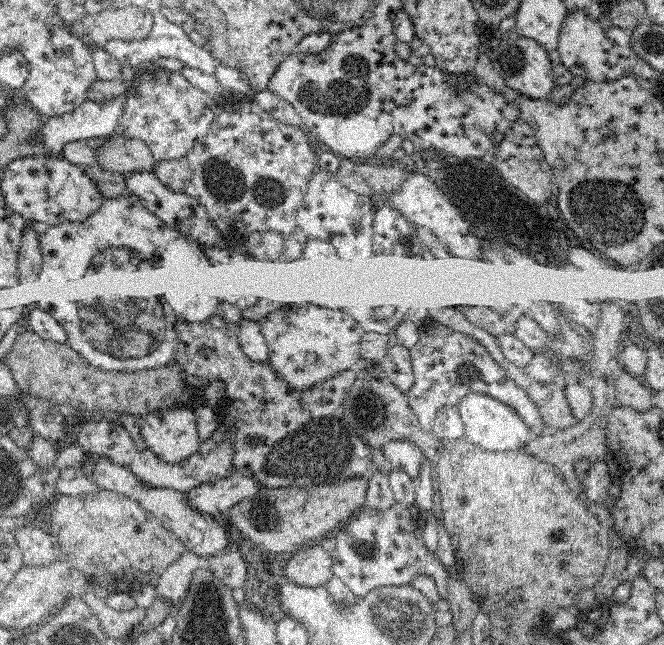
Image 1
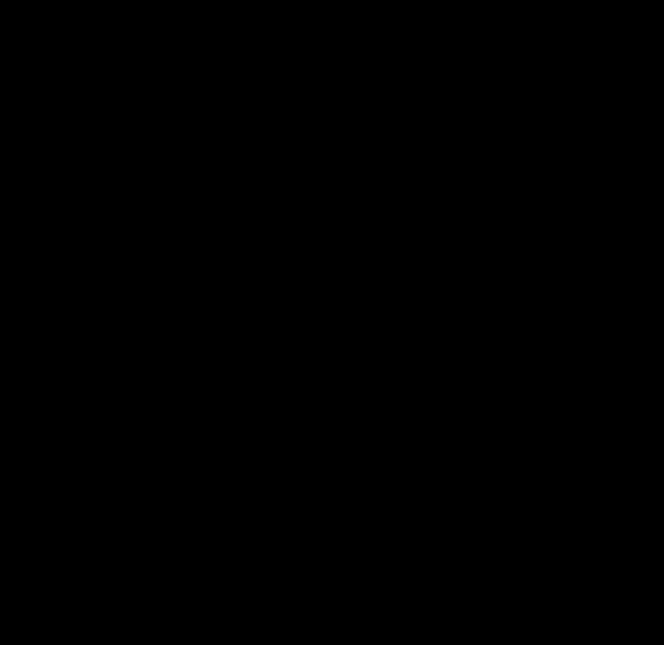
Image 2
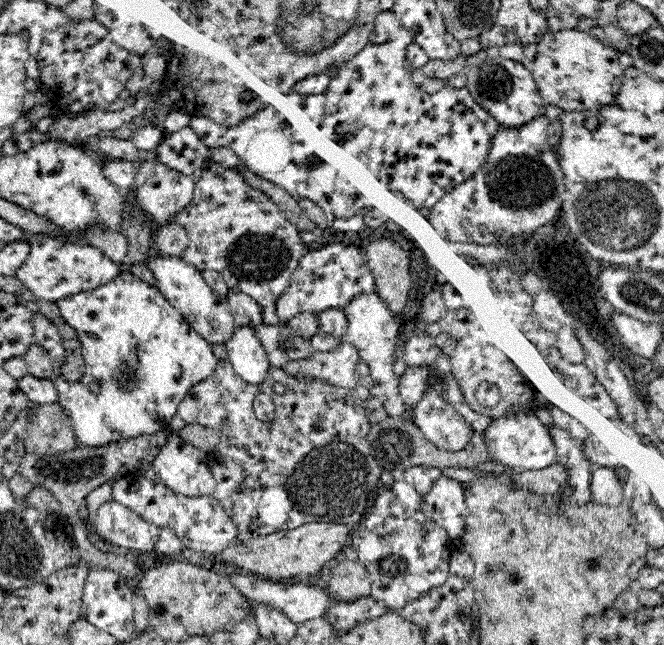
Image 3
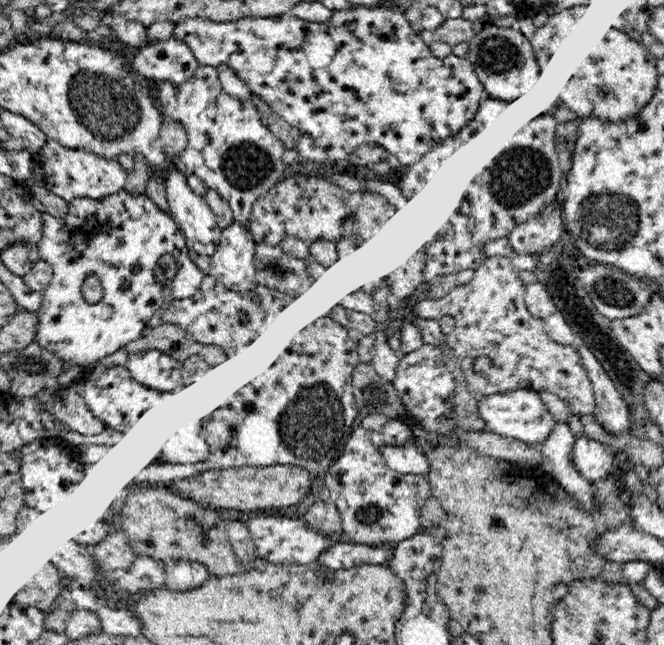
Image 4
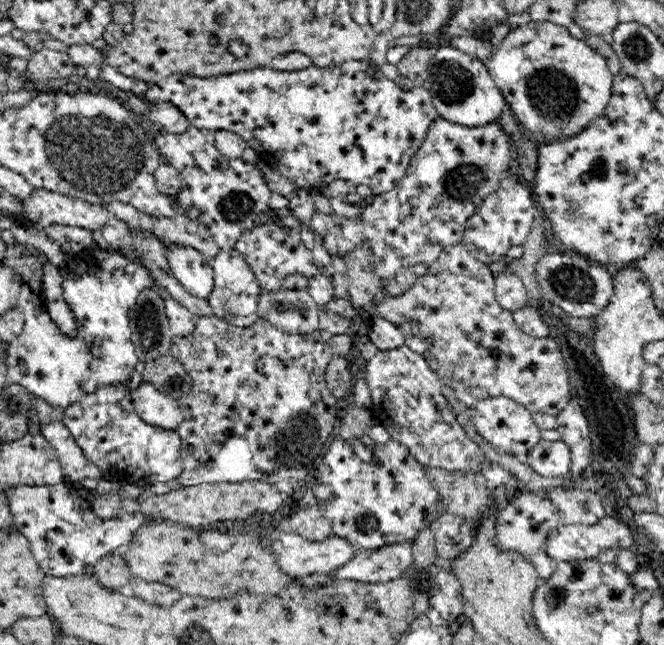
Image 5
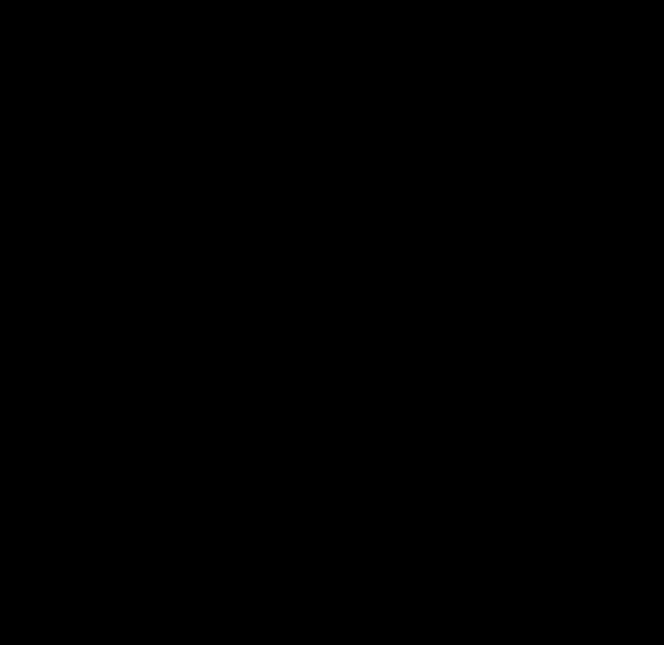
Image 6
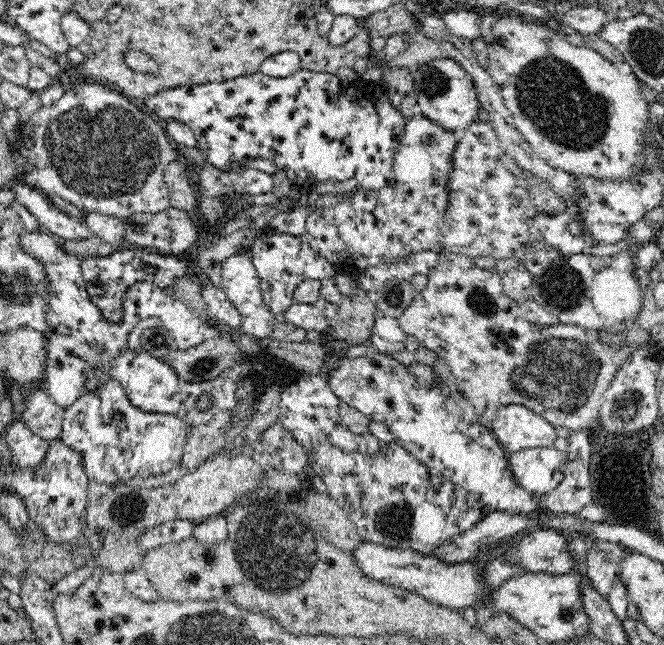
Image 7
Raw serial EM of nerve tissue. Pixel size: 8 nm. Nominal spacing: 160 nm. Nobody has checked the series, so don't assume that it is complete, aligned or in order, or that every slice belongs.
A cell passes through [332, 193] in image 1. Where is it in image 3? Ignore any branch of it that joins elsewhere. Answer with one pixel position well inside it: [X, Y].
[373, 329]

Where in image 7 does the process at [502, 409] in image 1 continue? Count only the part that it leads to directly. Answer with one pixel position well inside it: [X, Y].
[516, 429]

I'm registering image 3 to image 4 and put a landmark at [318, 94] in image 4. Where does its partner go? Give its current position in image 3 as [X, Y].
[322, 173]

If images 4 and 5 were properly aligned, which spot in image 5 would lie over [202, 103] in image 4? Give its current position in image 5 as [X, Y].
[192, 154]

